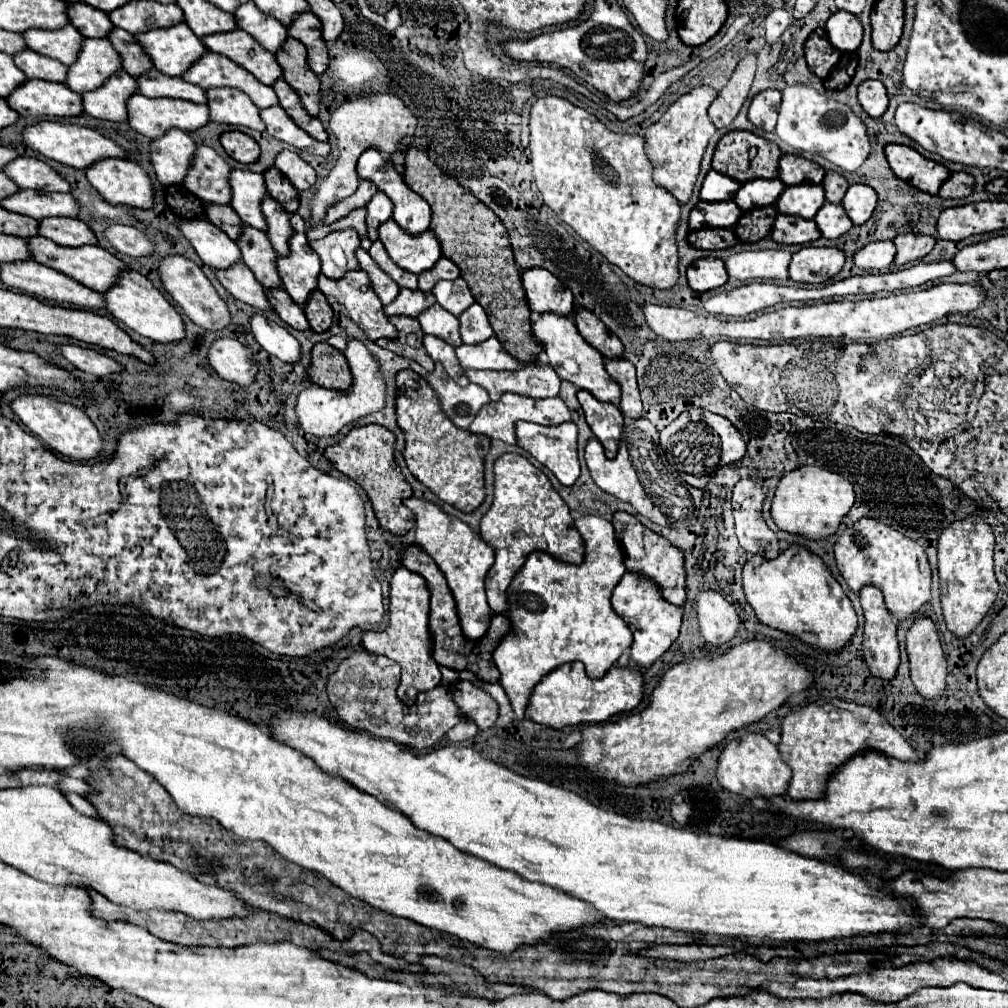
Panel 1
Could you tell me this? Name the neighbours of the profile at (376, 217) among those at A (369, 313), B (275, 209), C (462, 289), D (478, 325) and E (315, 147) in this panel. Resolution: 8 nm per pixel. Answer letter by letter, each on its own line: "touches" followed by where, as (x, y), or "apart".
A: apart
B: apart
C: apart
D: apart
E: apart

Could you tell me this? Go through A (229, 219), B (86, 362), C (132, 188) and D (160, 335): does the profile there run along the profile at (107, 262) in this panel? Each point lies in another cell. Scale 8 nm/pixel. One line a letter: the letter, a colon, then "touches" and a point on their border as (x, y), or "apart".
A: apart
B: apart
C: apart
D: touches (114, 281)

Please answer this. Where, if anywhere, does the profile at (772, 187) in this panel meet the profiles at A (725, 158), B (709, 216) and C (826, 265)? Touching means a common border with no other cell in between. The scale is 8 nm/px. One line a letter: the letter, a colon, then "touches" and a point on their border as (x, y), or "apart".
A: touches (760, 177)
B: touches (737, 206)
C: apart

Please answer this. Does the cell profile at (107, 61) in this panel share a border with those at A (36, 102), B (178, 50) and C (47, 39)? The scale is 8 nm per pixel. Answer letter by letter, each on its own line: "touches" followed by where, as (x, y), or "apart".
A: touches (71, 89)
B: apart
C: touches (77, 52)

